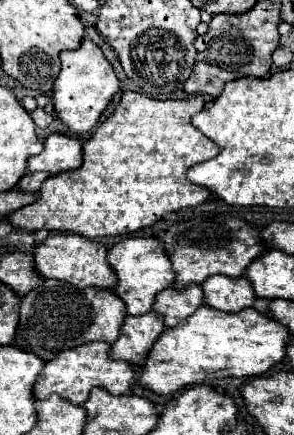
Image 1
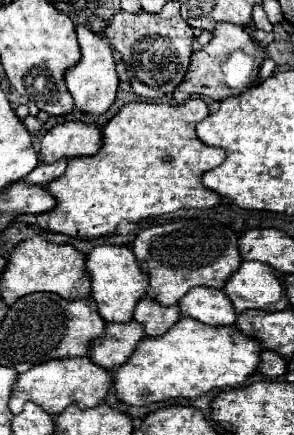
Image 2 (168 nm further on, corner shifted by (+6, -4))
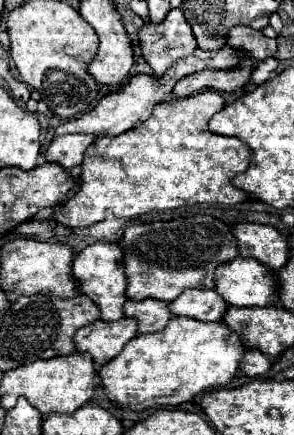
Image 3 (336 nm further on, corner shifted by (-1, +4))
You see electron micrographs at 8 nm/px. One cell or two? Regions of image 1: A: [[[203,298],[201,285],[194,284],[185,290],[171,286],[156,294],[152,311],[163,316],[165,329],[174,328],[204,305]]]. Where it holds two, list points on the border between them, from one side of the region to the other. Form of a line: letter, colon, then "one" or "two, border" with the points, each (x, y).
A: one

